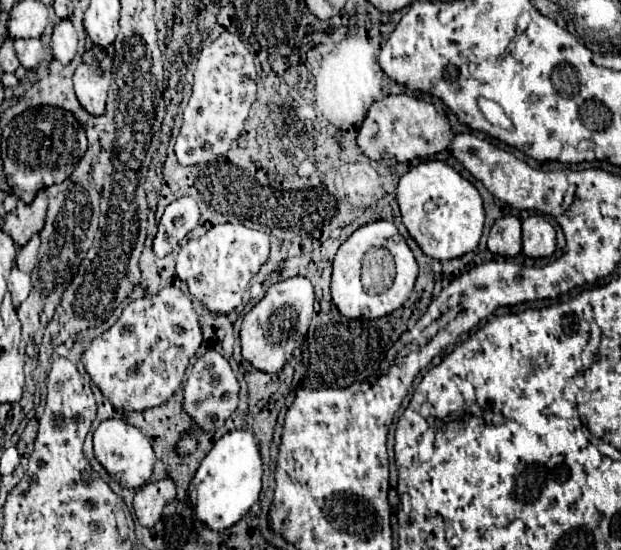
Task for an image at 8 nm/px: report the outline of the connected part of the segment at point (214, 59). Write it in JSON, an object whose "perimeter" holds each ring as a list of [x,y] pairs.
{"perimeter":[[[225,31],[201,51],[195,67],[193,95],[185,109],[181,133],[175,143],[175,155],[181,165],[207,163],[229,151],[256,99],[256,81],[253,57],[237,35]]]}

